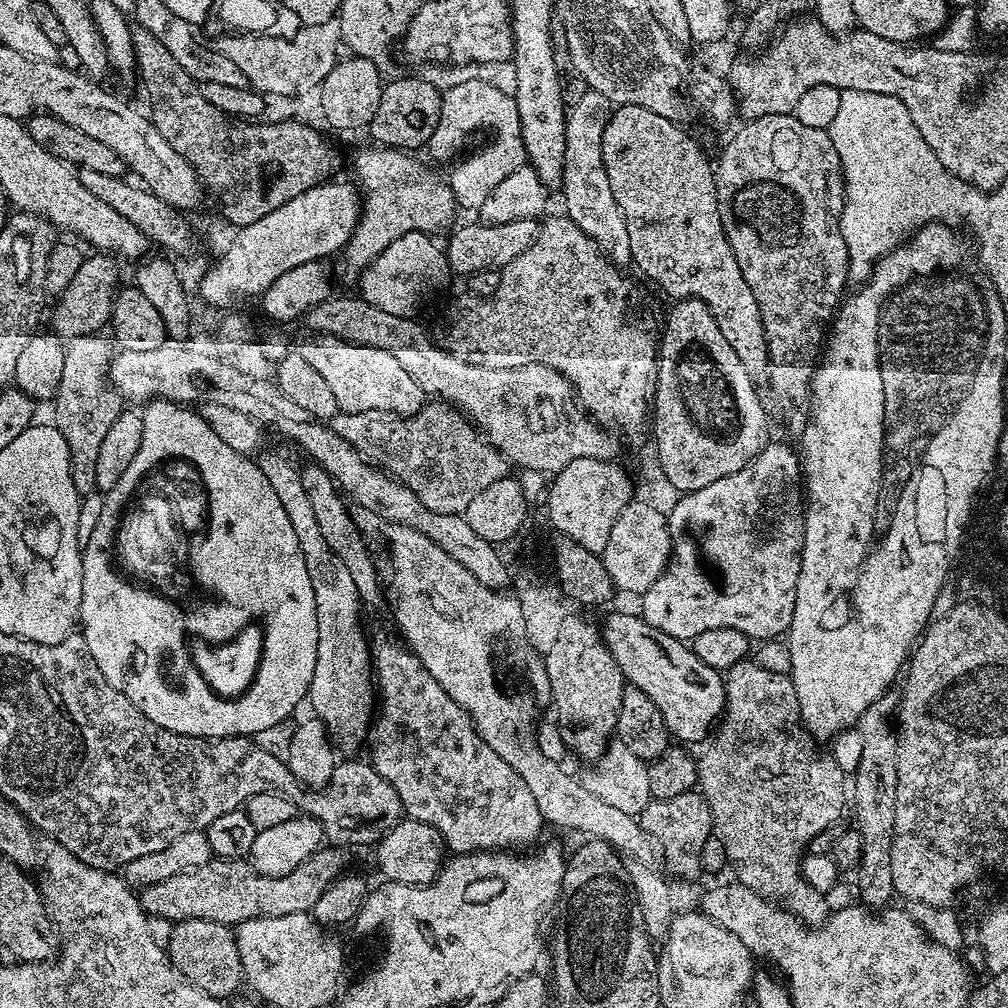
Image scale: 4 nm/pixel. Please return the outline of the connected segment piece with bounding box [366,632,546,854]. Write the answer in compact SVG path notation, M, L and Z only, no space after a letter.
M380 632L370 640L374 684L378 689L378 711L366 741L372 768L394 786L404 807L404 816L434 826L449 853L531 849L541 839L540 831L546 828L546 821L538 810L538 802L534 802L534 794L530 794L530 786L522 782L514 766L502 762L502 758L482 742L466 710L434 682L434 674L422 666L411 648L393 636Z

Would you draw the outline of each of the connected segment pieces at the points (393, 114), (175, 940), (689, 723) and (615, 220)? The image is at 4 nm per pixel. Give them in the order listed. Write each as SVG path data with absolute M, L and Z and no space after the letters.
M423 75L404 76L401 80L388 80L382 90L382 98L378 98L378 110L374 118L369 122L366 129L367 135L373 136L377 145L386 148L399 148L401 150L423 149L428 139L434 134L435 126L438 124L441 89L438 89L429 82Z
M186 918L171 925L166 951L172 965L194 986L206 990L206 994L232 998L245 983L242 958L238 958L236 933L222 922L210 922L206 918Z
M616 612L605 624L602 624L604 644L610 650L614 662L618 662L618 670L622 670L625 681L631 687L642 690L649 695L650 702L662 710L662 718L666 718L666 726L677 741L700 740L709 735L717 727L724 714L724 676L721 669L706 666L698 654L685 641L670 637L645 622L640 614L631 616L628 612Z
M591 90L571 101L566 115L566 150L564 151L564 192L563 211L598 246L604 255L617 266L632 264L630 254L630 233L626 230L626 218L622 218L622 210L618 202L614 202L614 190L610 190L610 178L606 178L606 166L602 162L602 134L606 130L606 122L612 117L614 106L602 94Z

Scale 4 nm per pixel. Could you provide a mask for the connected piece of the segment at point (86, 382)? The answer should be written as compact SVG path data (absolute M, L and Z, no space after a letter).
M104 334L79 336L67 341L64 350L66 366L62 366L62 382L58 382L54 397L54 426L60 431L62 438L66 438L66 446L70 450L70 474L74 478L74 490L78 490L82 498L97 491L97 463L102 438L106 438L114 418L118 418L118 414L126 408L120 393L108 382L108 367L114 355L110 340L109 344Z

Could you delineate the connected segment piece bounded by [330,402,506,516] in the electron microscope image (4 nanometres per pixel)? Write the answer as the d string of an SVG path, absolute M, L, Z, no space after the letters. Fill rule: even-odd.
M428 402L416 415L407 418L391 412L339 411L330 423L334 434L346 438L360 453L373 452L379 467L414 490L434 514L461 515L470 506L470 498L482 494L490 482L499 480L506 472L504 457L451 404ZM460 463L469 464L472 469L468 473L456 472Z

